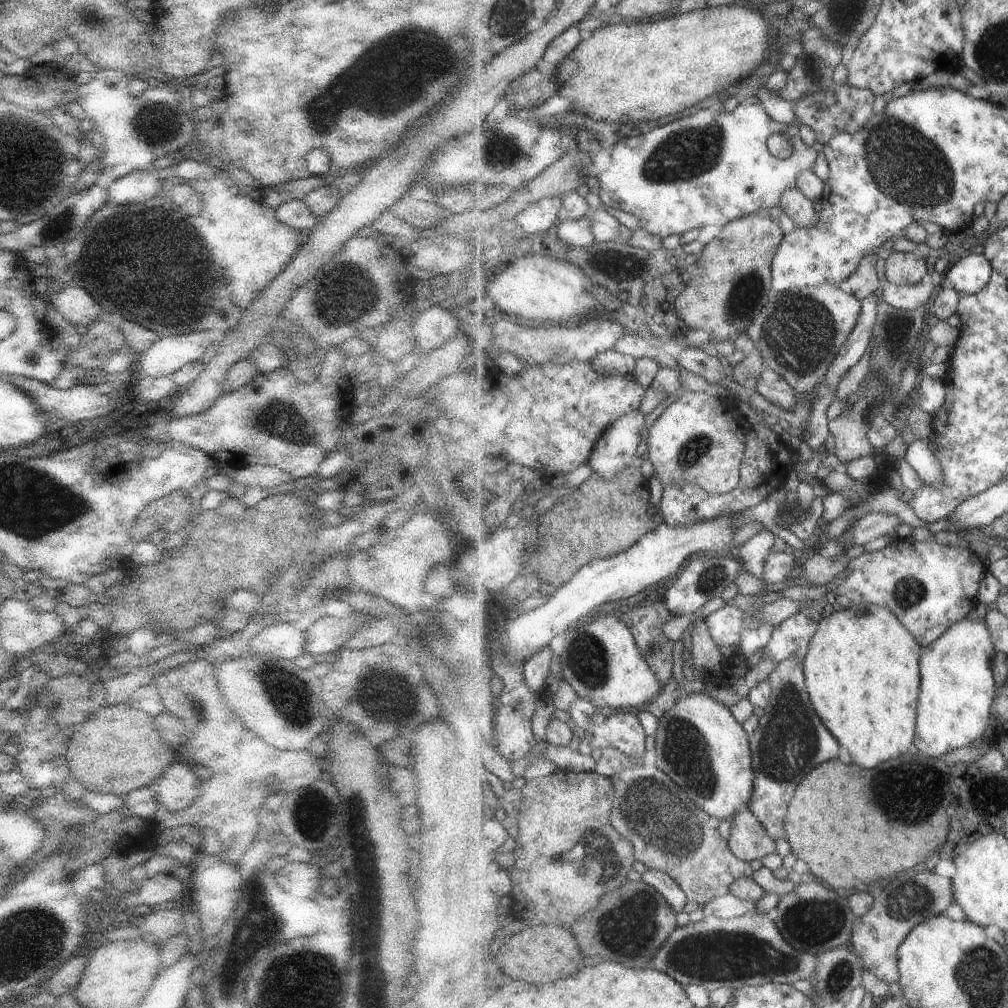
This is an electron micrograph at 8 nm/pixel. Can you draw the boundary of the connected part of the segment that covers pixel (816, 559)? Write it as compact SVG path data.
M813 551L801 563L803 567L801 576L805 576L810 582L811 589L815 586L829 584L841 572L848 572L851 559L845 555L845 552L839 553L836 557L824 557Z

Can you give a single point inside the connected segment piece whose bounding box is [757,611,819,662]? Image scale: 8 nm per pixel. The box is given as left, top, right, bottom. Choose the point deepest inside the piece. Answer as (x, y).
(796, 632)

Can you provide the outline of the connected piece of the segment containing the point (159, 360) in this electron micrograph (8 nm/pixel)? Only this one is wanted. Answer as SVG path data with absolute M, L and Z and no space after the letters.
M205 332L158 337L145 351L139 370L145 377L171 377L183 365L197 361L199 356L211 349L209 344L211 340Z

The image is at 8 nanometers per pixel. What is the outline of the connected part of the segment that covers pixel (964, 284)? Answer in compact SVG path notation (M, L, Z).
M972 251L946 272L946 278L949 286L961 294L974 295L990 284L993 273L991 261L985 254Z

